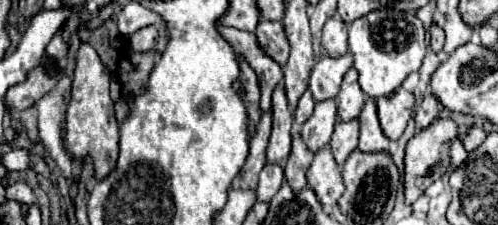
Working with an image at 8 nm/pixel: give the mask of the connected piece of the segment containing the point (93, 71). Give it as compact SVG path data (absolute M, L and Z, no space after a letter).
M81 43L77 55L77 67L73 77L73 95L67 107L67 151L77 159L83 161L85 155L93 159L95 165L95 179L103 179L113 171L119 155L119 125L115 119L113 101L109 97L109 83L111 73L101 63L97 51L89 43Z

